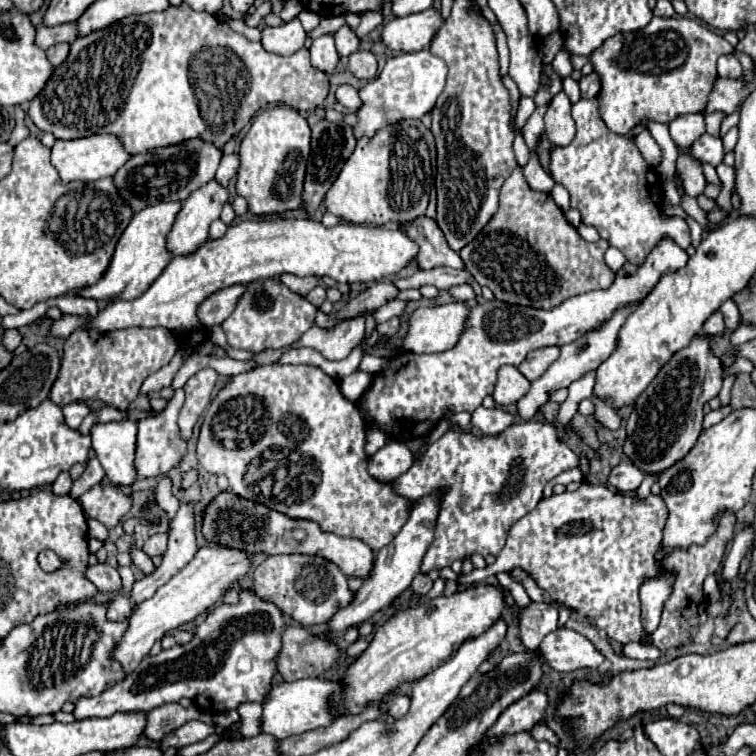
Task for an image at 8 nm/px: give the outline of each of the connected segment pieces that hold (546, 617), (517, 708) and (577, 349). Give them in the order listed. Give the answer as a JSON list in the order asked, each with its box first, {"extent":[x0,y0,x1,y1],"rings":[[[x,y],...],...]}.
[{"extent":[519,602,557,650],"rings":[[[531,602],[527,608],[521,610],[519,616],[519,640],[525,648],[535,650],[541,640],[557,630],[557,610],[551,604],[535,604]]]},{"extent":[487,690,547,734],"rings":[[[533,690],[521,700],[513,702],[487,730],[487,734],[519,734],[521,730],[531,730],[547,708],[547,696],[541,690]]]},{"extent":[517,304,637,420],"rings":[[[633,304],[633,306],[629,306],[629,308],[621,308],[621,310],[617,310],[617,312],[613,314],[613,318],[607,320],[601,328],[583,334],[581,338],[577,338],[577,340],[571,342],[571,344],[561,346],[561,356],[547,368],[547,372],[545,372],[541,378],[537,378],[535,382],[531,382],[531,390],[517,402],[519,416],[525,418],[525,420],[533,418],[533,414],[547,402],[551,390],[561,388],[561,386],[569,386],[573,380],[581,378],[585,372],[597,370],[597,366],[599,366],[603,360],[607,360],[609,354],[615,350],[615,346],[617,346],[617,332],[619,332],[621,324],[625,322],[625,318],[627,318],[635,308],[637,308],[637,304]]]}]

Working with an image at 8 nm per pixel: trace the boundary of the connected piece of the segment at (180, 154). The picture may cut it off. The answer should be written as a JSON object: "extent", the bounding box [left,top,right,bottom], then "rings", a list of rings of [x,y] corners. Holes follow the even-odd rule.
{"extent":[115,138,223,212],"rings":[[[191,138],[189,142],[181,142],[177,146],[165,146],[157,150],[147,150],[145,154],[135,154],[129,158],[129,162],[117,170],[115,184],[119,188],[119,194],[133,206],[133,212],[139,212],[141,208],[161,202],[161,200],[185,200],[193,190],[201,188],[209,180],[215,178],[219,160],[223,156],[223,150],[213,146],[211,142],[203,142],[201,138]],[[143,168],[155,168],[157,172],[153,176],[143,176]]]}

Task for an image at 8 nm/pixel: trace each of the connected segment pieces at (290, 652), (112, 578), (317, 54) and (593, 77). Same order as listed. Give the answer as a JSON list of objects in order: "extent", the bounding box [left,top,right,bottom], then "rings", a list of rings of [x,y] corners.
[{"extent":[277,626,341,682],"rings":[[[289,626],[283,634],[283,650],[277,656],[277,668],[287,682],[321,676],[341,654],[339,646],[329,638],[319,638],[303,626]]]},{"extent":[85,562,121,592],"rings":[[[99,562],[99,564],[95,564],[95,566],[87,566],[85,576],[87,576],[101,592],[113,592],[113,590],[121,588],[121,578],[119,578],[117,568],[109,566],[107,562],[105,562],[105,564]]]},{"extent":[311,34,339,74],"rings":[[[325,34],[325,36],[319,36],[313,40],[311,48],[311,64],[327,74],[331,74],[339,62],[339,54],[337,54],[337,48],[335,48],[335,42],[333,42],[333,34]]]},{"extent":[579,72,600,98],"rings":[[[592,72],[579,80],[579,87],[582,98],[594,98],[600,92],[600,78],[595,72]]]}]

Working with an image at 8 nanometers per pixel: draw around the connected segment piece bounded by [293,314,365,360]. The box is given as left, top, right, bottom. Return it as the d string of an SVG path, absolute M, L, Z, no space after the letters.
M361 314L361 318L349 318L345 322L339 322L337 326L333 326L333 330L321 330L319 326L313 326L293 346L309 346L329 360L343 360L355 346L361 344L363 336L365 316Z

